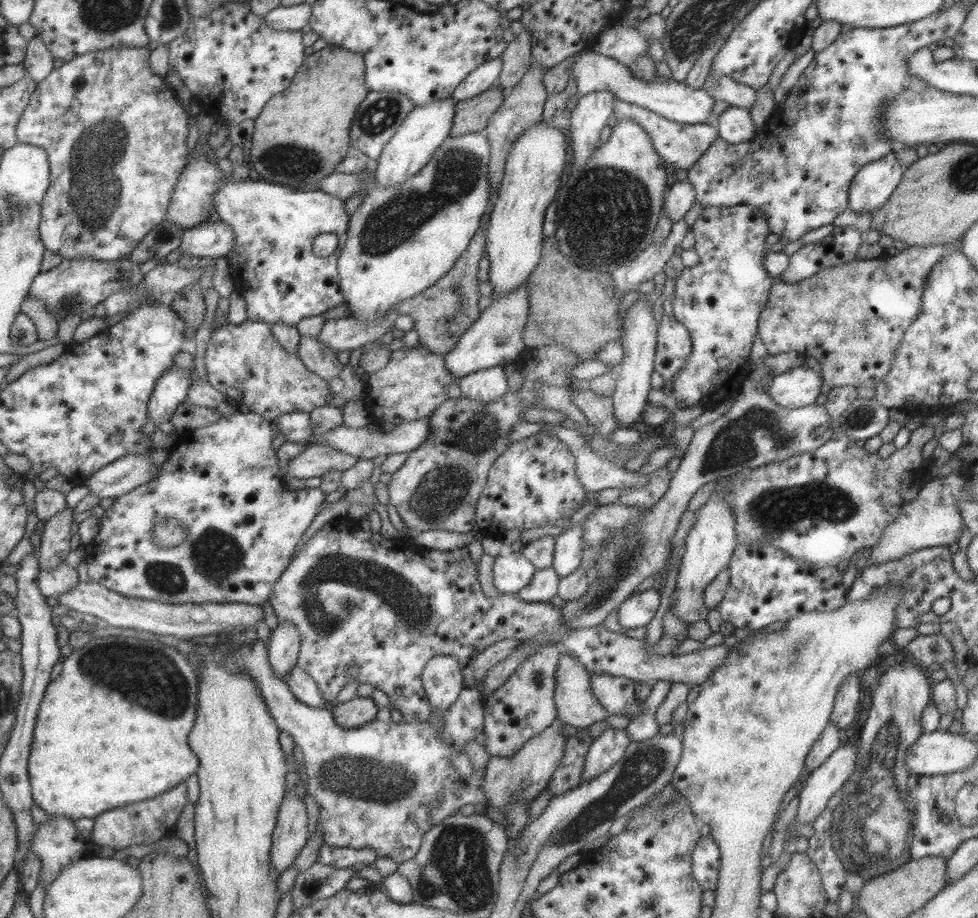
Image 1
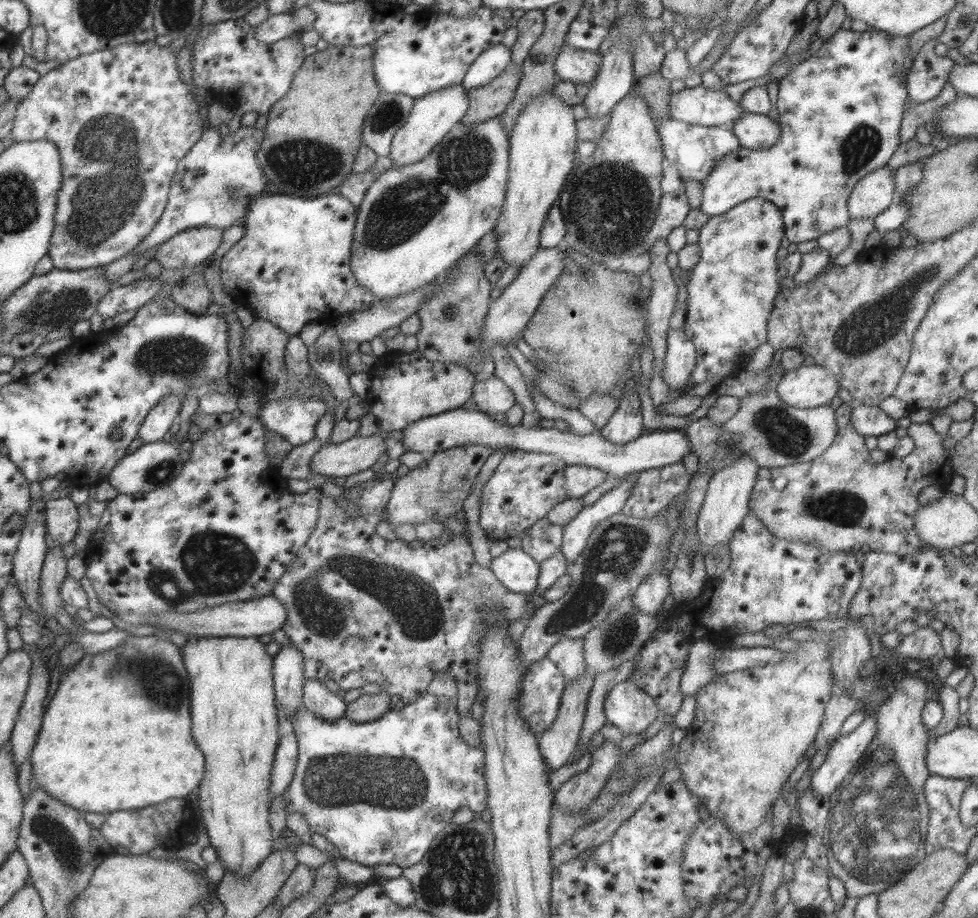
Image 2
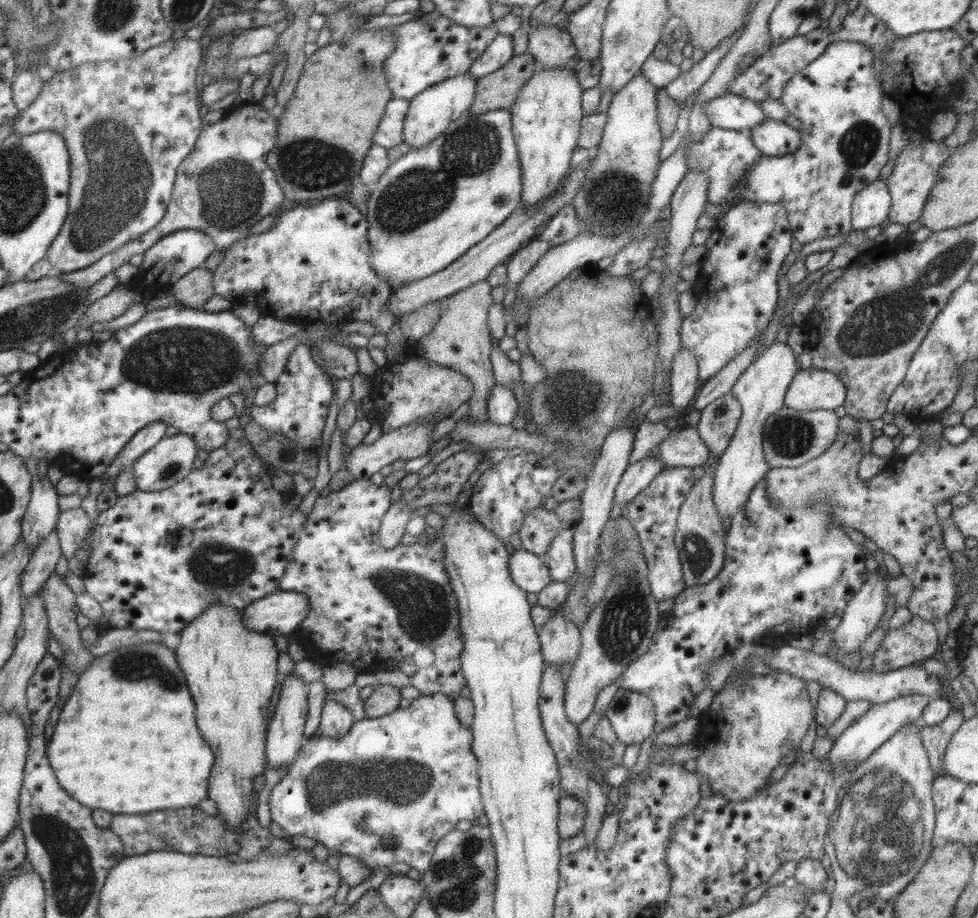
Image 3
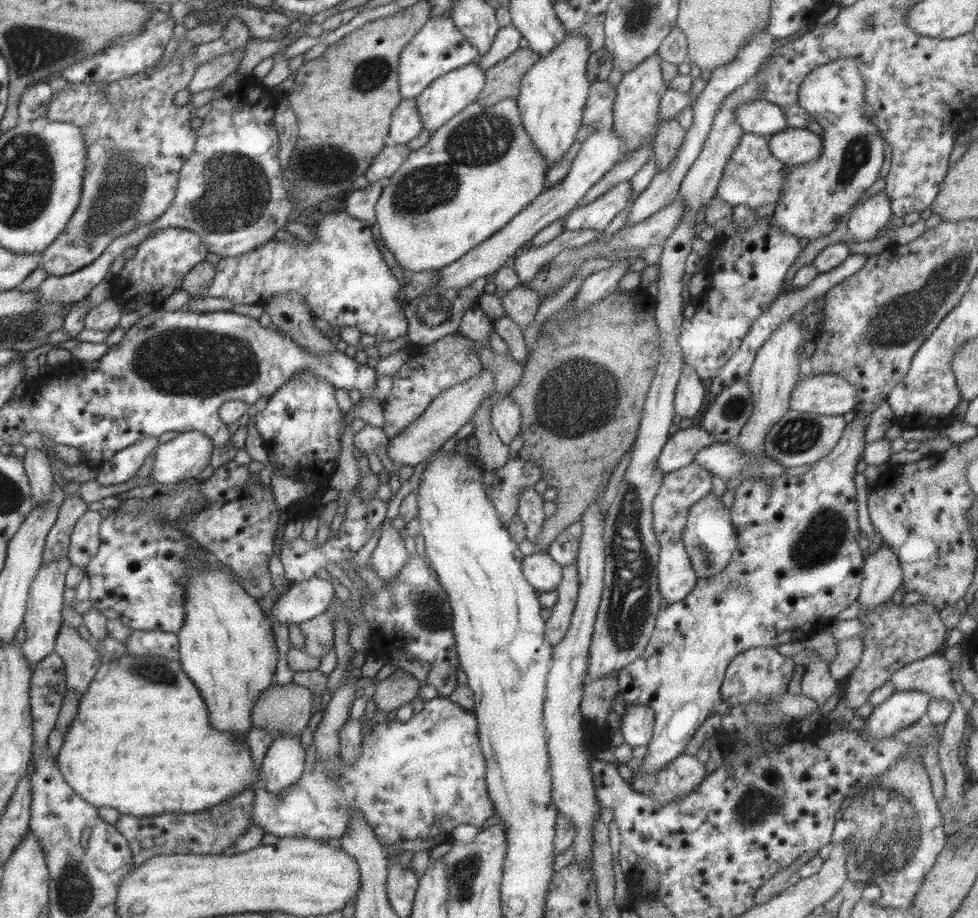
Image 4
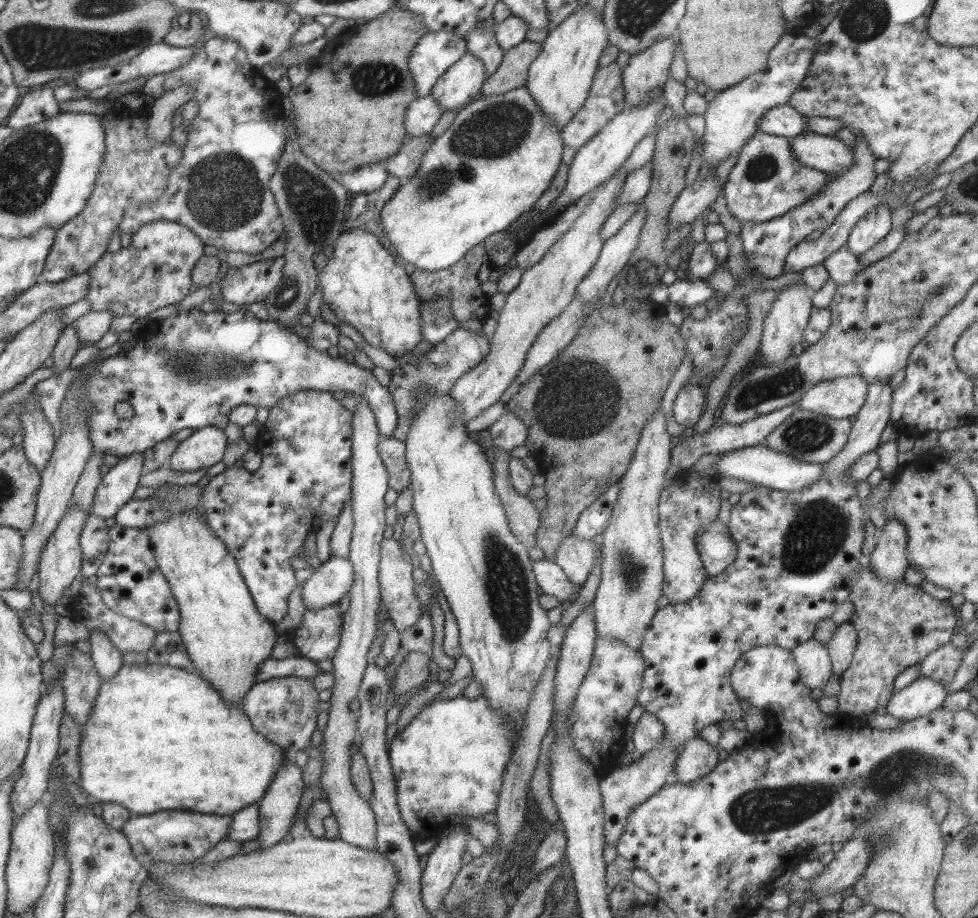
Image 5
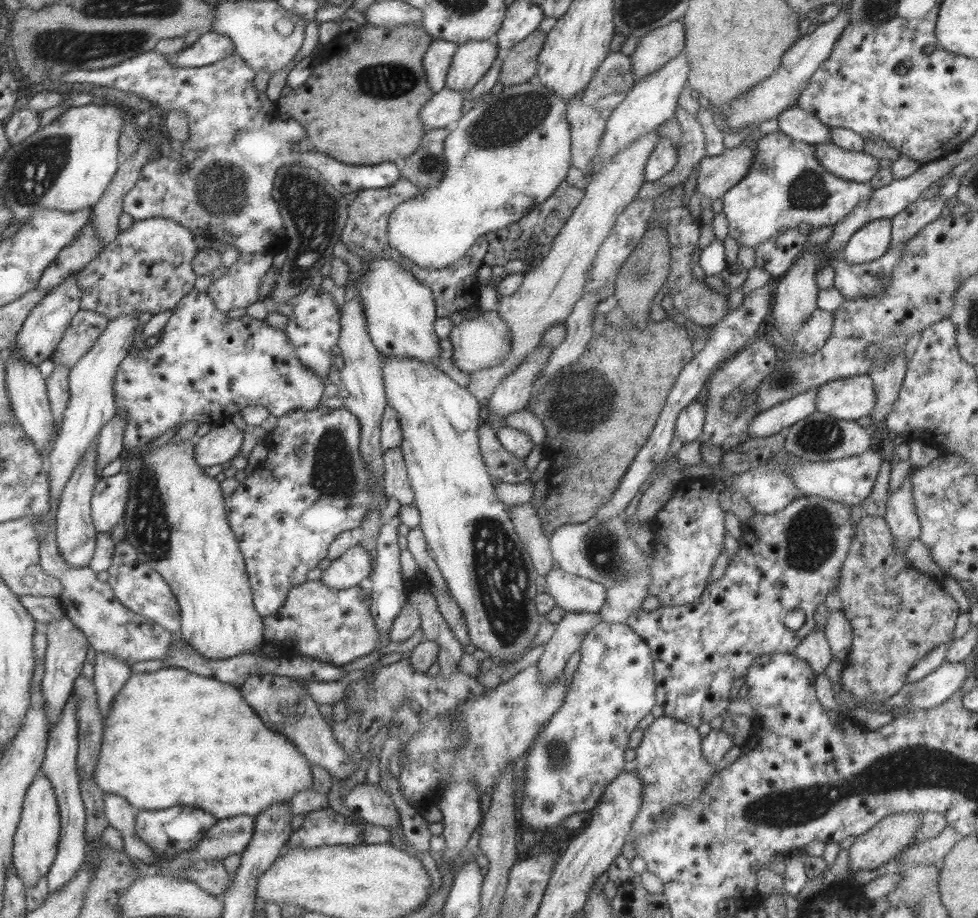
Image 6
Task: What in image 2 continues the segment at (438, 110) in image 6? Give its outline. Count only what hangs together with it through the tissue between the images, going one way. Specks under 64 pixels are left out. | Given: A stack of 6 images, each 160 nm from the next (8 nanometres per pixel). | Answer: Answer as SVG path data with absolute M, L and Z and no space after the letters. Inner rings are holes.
M381 91L371 103L361 126L361 140L377 157L388 156L392 138L407 121L413 102L411 96Z

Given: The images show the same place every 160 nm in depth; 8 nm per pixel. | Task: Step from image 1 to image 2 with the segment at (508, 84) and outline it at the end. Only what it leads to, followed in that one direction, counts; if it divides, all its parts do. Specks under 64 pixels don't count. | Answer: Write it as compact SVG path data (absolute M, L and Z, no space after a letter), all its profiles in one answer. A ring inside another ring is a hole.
M541 9L526 10L514 26L517 37L509 51L511 52L511 65L521 67L526 60L532 44L539 38L544 27L544 16Z

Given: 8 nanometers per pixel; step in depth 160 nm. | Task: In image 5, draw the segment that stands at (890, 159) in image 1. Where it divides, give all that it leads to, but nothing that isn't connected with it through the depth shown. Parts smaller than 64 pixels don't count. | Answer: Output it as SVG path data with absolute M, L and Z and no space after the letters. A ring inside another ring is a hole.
M881 204L859 217L851 228L845 245L857 256L878 243L890 230L891 210Z

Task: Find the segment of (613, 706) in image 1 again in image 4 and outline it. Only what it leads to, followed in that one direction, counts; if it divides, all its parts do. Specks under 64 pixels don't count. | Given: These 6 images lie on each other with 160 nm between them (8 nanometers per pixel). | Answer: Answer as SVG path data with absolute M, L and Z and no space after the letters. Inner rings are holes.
M624 703L624 713L619 722L625 744L632 747L645 746L652 737L654 712L644 704Z

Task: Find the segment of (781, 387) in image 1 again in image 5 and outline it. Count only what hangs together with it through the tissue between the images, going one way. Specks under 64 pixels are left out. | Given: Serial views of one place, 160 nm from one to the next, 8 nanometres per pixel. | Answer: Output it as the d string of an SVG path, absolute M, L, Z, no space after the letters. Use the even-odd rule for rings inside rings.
M860 376L825 379L814 384L795 403L799 409L842 419L854 415L866 399L868 384Z

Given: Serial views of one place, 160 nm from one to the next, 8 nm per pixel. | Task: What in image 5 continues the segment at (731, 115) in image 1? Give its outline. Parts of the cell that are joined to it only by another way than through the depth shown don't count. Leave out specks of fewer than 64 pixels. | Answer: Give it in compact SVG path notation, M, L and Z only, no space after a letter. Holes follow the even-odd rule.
M809 133L791 138L789 143L791 154L803 166L838 173L852 165L851 149L836 138Z

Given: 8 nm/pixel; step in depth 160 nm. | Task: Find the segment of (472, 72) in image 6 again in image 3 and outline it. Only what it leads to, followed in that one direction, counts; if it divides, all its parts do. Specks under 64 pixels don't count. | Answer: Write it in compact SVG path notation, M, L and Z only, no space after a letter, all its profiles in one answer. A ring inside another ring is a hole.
M469 72L461 76L449 77L438 84L419 92L408 104L408 112L404 119L402 142L409 148L417 149L427 146L434 138L443 133L451 122L469 111L474 102L477 82Z

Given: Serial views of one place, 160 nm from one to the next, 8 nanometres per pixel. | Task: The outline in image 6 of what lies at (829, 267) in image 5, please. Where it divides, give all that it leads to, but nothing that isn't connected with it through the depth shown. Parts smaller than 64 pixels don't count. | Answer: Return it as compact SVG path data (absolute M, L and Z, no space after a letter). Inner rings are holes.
M906 242L888 248L878 259L870 263L851 264L845 259L833 259L828 266L833 269L833 287L844 298L870 297L886 283L886 276L900 259Z

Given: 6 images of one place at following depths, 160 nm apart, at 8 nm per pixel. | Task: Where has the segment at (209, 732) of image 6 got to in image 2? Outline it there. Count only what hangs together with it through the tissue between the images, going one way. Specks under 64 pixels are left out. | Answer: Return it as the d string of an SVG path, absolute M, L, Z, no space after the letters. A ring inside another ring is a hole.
M129 635L116 647L96 652L94 655L85 653L79 663L69 672L65 672L59 680L53 696L44 710L41 728L36 736L36 743L30 752L30 773L32 782L38 784L51 798L85 814L111 813L119 810L134 810L161 804L170 798L187 799L189 792L199 786L205 772L204 756L197 748L189 734L190 682L183 666L182 652L171 641L163 641L151 636Z

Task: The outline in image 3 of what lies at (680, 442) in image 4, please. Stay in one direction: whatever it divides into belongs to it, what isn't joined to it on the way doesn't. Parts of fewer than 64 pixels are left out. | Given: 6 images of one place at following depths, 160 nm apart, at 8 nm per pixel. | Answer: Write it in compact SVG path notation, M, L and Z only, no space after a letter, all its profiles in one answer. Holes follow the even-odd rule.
M656 456L643 457L628 464L614 488L612 504L621 506L635 498L663 467L664 464Z

